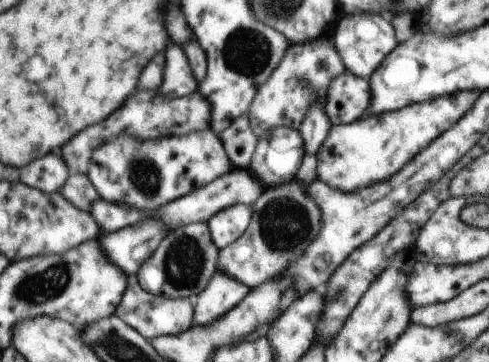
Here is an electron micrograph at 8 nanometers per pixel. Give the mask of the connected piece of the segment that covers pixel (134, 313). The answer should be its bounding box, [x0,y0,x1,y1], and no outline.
[117,274,194,341]

